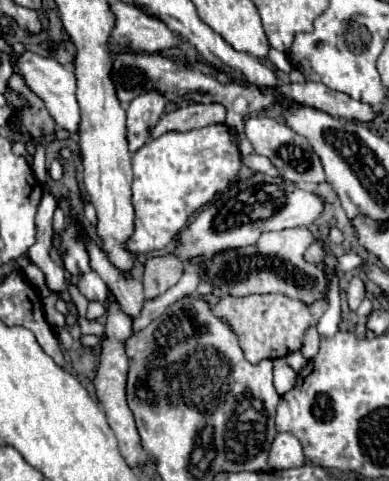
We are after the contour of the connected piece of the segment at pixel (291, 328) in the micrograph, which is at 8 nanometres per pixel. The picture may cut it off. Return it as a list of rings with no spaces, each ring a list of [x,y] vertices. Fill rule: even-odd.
[[[276,293],[248,297],[226,295],[214,305],[214,313],[218,317],[224,317],[238,333],[240,347],[250,363],[258,363],[260,359],[276,359],[298,351],[302,347],[304,331],[320,319],[320,313],[316,313],[312,307]]]

